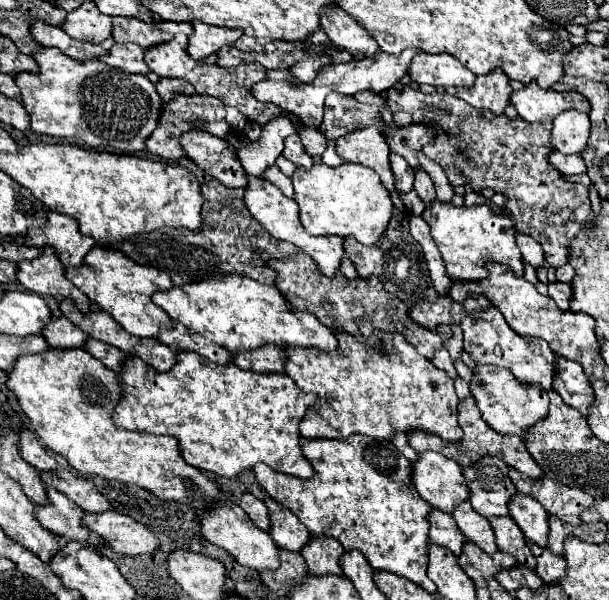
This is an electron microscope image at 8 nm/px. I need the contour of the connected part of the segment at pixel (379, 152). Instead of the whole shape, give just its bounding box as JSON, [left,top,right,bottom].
[336,128,396,192]

